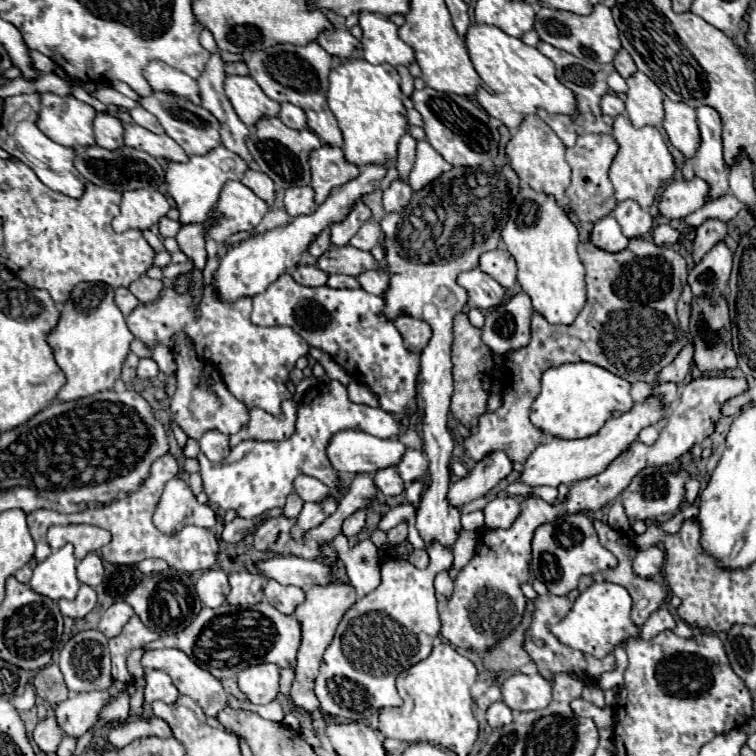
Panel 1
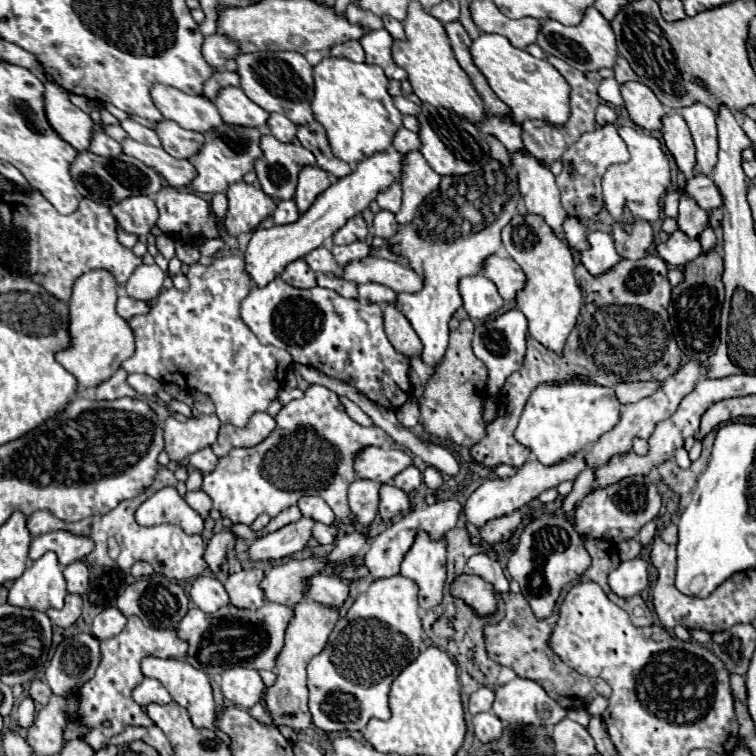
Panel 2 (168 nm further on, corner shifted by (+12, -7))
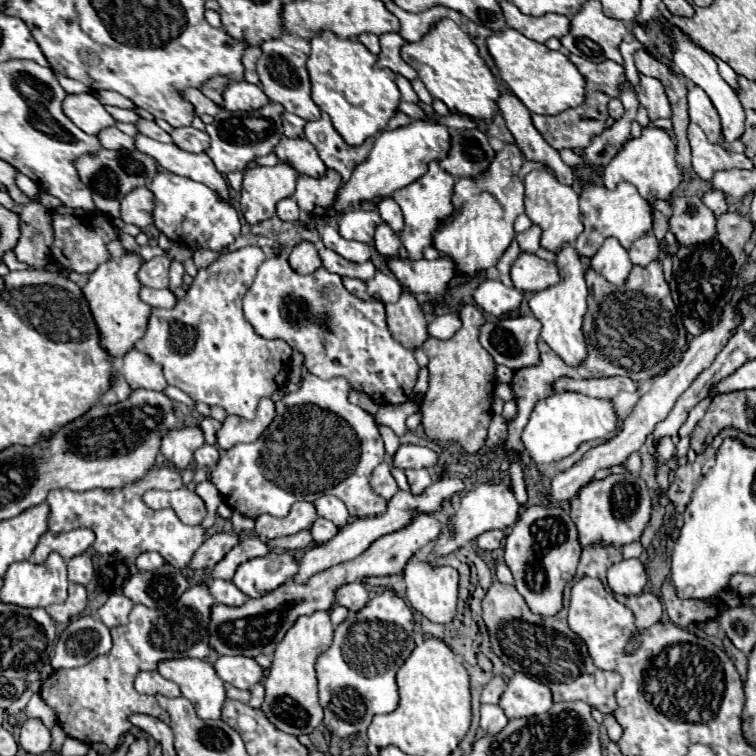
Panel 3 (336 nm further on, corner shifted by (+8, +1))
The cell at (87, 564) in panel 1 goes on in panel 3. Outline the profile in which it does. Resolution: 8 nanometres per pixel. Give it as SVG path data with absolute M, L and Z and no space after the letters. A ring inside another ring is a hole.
M88 554L74 556L74 558L68 562L68 580L70 580L70 582L86 586L86 584L90 582L92 574L94 574L94 568L92 568L92 560L90 560Z

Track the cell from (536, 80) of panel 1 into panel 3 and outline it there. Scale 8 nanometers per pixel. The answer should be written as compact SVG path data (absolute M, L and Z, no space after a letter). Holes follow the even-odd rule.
M514 28L488 38L488 50L500 70L502 80L510 86L512 94L526 104L534 114L560 114L568 108L580 106L586 98L586 80L578 68L562 52L548 50L544 44L534 42Z

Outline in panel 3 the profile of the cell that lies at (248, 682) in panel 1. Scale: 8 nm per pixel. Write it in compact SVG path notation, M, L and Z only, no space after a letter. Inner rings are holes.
M218 656L214 670L224 682L240 690L250 690L262 680L262 668L256 664L256 660L246 656Z

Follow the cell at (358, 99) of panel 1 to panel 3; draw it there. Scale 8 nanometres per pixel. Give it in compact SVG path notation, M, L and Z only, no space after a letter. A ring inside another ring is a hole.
M318 32L310 40L310 56L308 56L308 74L312 84L312 100L324 110L330 118L338 134L352 146L362 144L366 138L376 136L382 128L386 128L388 120L396 114L400 104L400 92L394 82L394 72L390 68L378 68L378 56L370 54L364 44L350 38L338 38L334 32Z

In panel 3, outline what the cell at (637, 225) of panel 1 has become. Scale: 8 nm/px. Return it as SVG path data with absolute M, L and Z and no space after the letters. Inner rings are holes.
M644 236L636 240L628 250L632 264L638 264L638 266L648 266L652 260L658 258L658 252L660 252L660 244L654 236Z

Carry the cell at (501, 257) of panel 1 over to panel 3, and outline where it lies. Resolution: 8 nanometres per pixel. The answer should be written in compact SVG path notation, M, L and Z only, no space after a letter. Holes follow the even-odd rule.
M524 252L512 264L510 276L514 286L524 292L540 292L560 282L560 274L554 262L548 262Z

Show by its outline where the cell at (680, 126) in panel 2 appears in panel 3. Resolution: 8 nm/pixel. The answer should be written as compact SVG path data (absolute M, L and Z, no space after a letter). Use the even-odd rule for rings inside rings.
M690 124L688 128L688 140L692 148L692 170L706 182L712 180L714 172L718 170L752 170L752 160L746 158L746 154L734 154L722 148L720 144L708 142L704 136L704 130L698 124Z

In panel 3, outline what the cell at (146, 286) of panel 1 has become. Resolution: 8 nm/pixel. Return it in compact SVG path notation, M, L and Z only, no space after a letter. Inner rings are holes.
M156 256L142 264L138 280L150 288L168 288L168 270L170 270L170 260L166 256Z

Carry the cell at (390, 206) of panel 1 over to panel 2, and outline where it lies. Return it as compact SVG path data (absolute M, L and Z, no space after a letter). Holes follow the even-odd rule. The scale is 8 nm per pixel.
M380 210L374 216L374 234L380 238L390 238L396 234L396 218L388 210Z

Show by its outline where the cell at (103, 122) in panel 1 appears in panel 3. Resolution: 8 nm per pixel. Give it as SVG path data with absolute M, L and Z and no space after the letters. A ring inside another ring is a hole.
M110 126L110 128L100 130L98 132L98 140L108 150L136 150L134 138L132 136L126 136L116 126Z

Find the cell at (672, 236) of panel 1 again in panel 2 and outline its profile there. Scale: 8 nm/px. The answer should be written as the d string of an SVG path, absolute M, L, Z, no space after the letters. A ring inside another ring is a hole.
M674 232L666 242L660 242L656 246L656 252L660 258L664 258L670 266L686 266L696 256L700 256L700 242L690 240L684 232Z

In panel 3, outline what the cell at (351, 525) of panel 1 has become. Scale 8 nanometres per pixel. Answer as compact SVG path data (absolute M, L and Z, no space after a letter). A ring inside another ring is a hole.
M318 518L312 526L312 538L316 544L324 544L328 542L330 538L334 538L338 532L338 528L330 522L330 520L324 520L324 518Z

